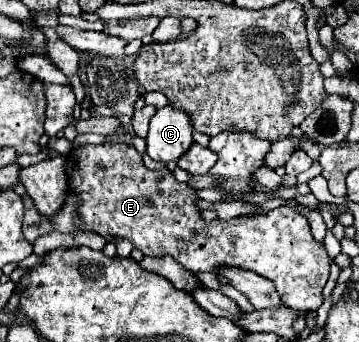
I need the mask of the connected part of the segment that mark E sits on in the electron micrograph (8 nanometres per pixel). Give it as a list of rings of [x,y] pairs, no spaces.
[[[85,144],[73,148],[67,154],[67,178],[69,196],[73,196],[73,200],[77,200],[77,204],[85,208],[85,230],[103,236],[107,242],[125,238],[145,256],[171,256],[193,274],[217,272],[219,266],[237,266],[243,270],[251,270],[259,276],[269,278],[275,284],[281,302],[293,310],[309,312],[317,310],[323,304],[323,288],[327,284],[331,258],[323,242],[317,242],[313,238],[307,218],[301,214],[297,216],[297,212],[287,206],[275,208],[261,216],[239,216],[227,222],[205,222],[195,208],[197,192],[187,184],[177,182],[167,168],[147,170],[143,166],[141,154],[127,144]]]

